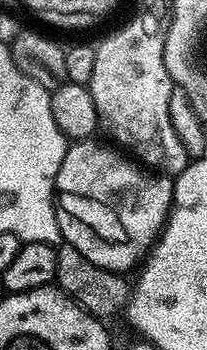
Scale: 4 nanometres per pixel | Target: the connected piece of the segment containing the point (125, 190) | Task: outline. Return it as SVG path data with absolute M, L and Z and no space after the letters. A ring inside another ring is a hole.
M74 140L67 145L64 164L60 164L60 172L56 172L54 181L56 220L65 245L76 248L80 256L88 256L92 264L119 272L133 271L150 253L151 246L166 223L174 201L174 183L169 177L147 172L137 161L131 160L113 145L105 146L98 141Z

